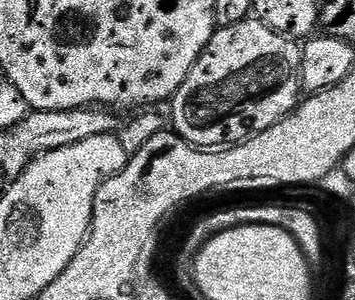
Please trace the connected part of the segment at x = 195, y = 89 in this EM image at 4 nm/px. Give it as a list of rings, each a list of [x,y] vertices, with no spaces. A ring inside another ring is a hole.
[[[256,17],[217,27],[187,81],[173,94],[172,130],[202,149],[221,149],[271,129],[302,102],[298,40],[272,31]]]

